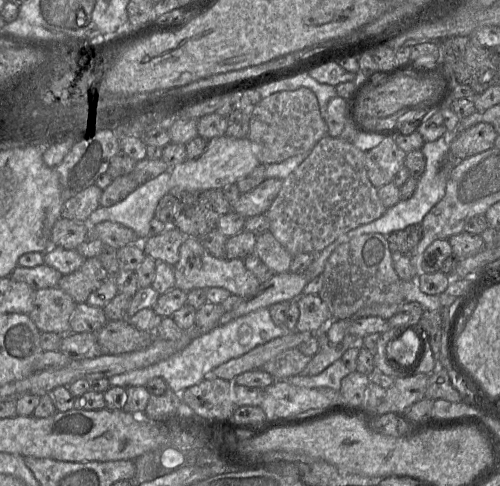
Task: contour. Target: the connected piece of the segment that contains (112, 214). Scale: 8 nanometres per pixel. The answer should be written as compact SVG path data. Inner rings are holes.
M170 171L139 185L124 200L110 206L99 206L88 218L90 226L103 221L120 223L132 229L139 240L151 235L150 221L159 200L171 189Z

